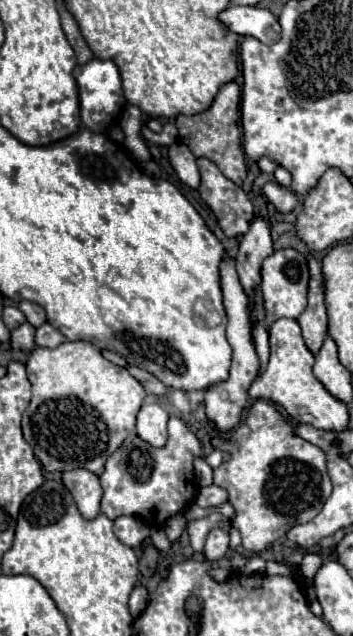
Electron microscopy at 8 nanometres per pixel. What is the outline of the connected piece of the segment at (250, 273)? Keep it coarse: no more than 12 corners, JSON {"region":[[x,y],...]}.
{"region":[[265,220],[241,238],[237,274],[247,296],[261,284],[263,258],[273,254]]}

